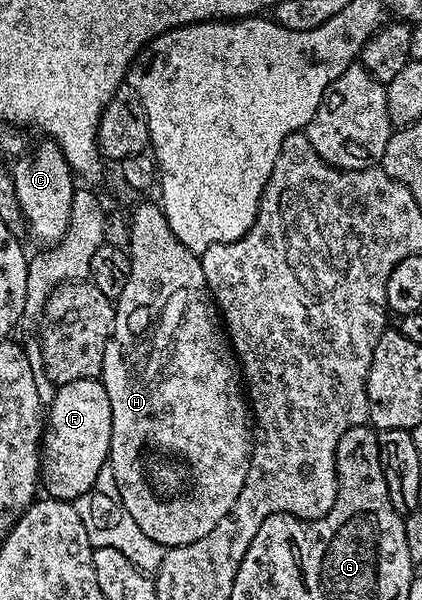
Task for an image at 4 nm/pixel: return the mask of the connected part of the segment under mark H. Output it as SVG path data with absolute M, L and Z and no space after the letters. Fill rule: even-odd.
M146 202L135 208L129 220L128 253L132 272L128 272L128 285L116 300L114 330L106 345L100 375L112 410L108 467L116 476L124 508L128 508L132 520L140 524L145 534L164 548L183 546L208 536L208 532L212 532L212 528L216 528L216 524L232 512L232 504L236 504L240 488L244 488L250 467L252 418L248 413L240 363L212 309L212 295L206 287L201 257L176 240L172 228L168 228L161 205L154 203L153 206ZM144 444L168 453L182 454L197 475L194 491L190 495L170 504L155 501L151 489L143 485L143 473L139 466L142 459L140 450Z

